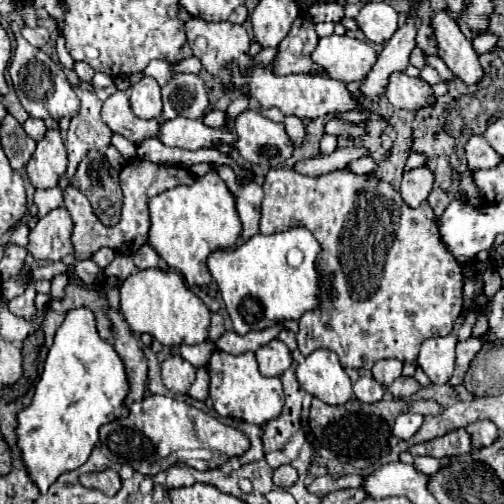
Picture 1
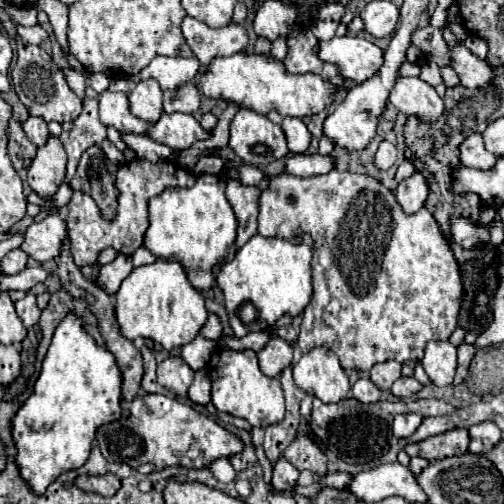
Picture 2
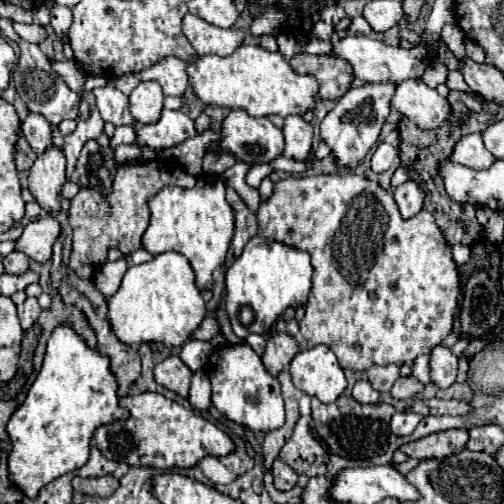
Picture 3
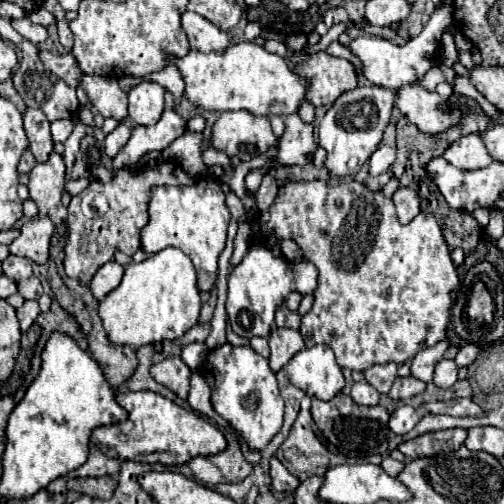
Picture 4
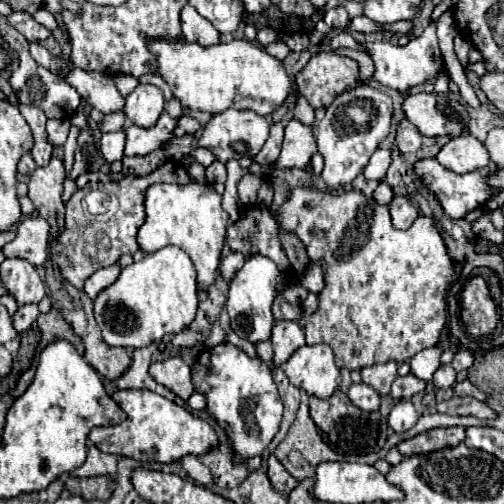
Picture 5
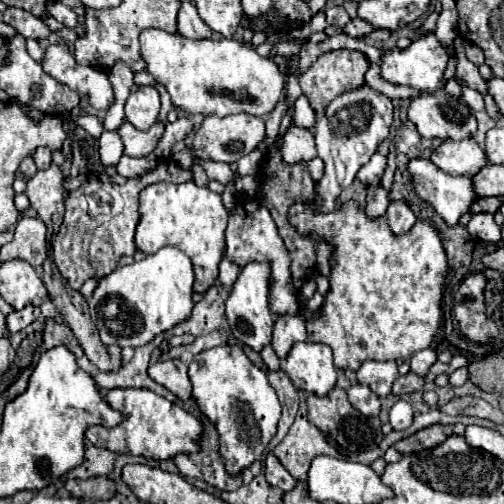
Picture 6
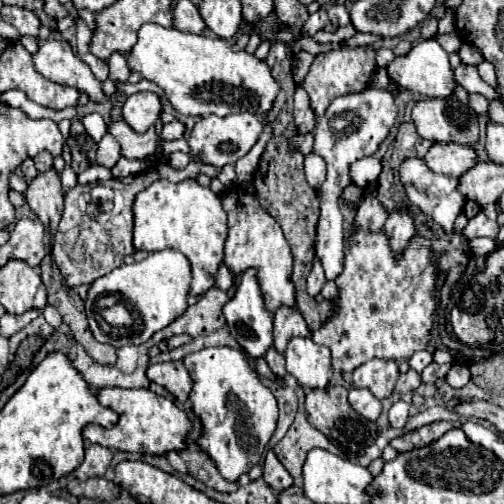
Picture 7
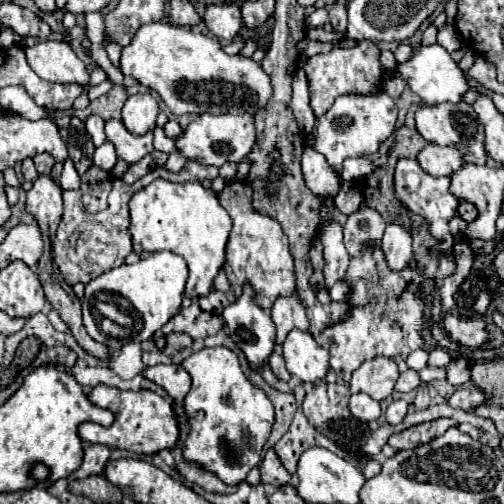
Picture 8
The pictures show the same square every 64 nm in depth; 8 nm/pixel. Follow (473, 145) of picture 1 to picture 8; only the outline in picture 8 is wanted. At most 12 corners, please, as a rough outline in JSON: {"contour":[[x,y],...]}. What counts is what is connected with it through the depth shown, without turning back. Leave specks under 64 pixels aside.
{"contour":[[426,144],[416,160],[432,176],[466,164],[458,148]]}

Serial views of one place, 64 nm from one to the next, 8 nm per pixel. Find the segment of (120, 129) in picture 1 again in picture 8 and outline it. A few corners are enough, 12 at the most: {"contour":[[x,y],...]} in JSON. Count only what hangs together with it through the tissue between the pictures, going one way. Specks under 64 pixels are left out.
{"contour":[[66,40],[26,48],[48,82],[90,86],[86,64]]}

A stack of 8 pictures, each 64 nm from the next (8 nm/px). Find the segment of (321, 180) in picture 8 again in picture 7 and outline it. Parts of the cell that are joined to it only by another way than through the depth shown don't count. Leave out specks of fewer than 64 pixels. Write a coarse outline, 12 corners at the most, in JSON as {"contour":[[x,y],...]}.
{"contour":[[316,154],[304,158],[308,184],[318,188],[326,178],[326,162]]}

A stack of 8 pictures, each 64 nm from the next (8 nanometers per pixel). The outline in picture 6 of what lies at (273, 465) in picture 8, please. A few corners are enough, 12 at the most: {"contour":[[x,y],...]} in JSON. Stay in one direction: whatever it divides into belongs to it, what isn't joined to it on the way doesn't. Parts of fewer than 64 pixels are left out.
{"contour":[[274,454],[266,458],[264,476],[270,486],[290,492],[296,480]]}

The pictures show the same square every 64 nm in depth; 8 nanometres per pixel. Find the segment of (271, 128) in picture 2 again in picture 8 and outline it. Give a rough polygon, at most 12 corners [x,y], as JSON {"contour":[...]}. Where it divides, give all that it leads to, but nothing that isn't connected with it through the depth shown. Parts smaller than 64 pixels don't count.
{"contour":[[200,114],[176,138],[202,164],[224,166],[256,142],[252,114]]}

